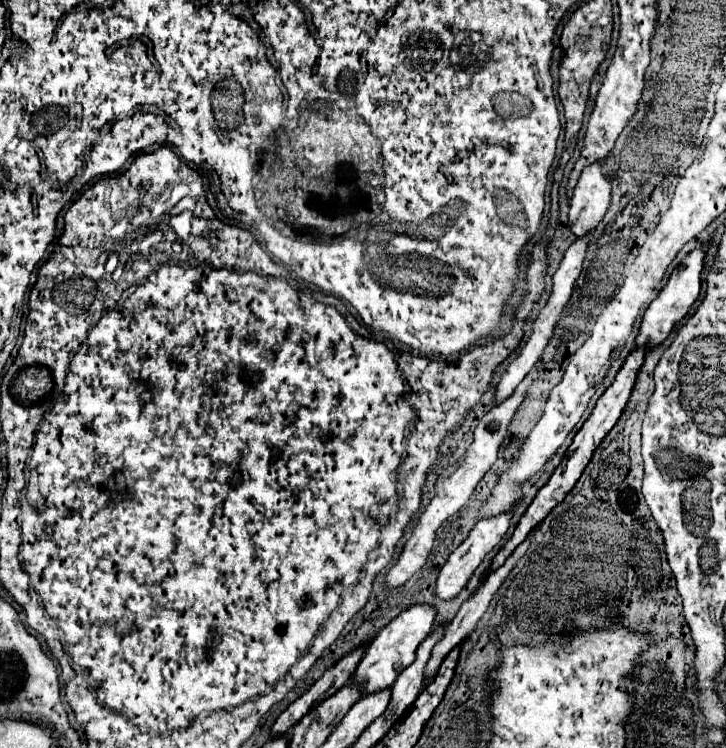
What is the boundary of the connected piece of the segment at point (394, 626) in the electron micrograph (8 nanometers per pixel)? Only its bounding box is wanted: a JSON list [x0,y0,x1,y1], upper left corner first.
[352,603,436,695]

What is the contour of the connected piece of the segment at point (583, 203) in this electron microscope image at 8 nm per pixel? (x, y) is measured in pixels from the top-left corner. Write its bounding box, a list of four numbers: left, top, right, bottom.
[570,163,612,237]

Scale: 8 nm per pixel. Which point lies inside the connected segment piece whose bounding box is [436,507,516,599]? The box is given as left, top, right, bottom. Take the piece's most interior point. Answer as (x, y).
(487, 533)

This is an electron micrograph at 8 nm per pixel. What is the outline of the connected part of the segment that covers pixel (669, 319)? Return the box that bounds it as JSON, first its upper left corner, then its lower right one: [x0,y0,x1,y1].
[636,243,708,347]

